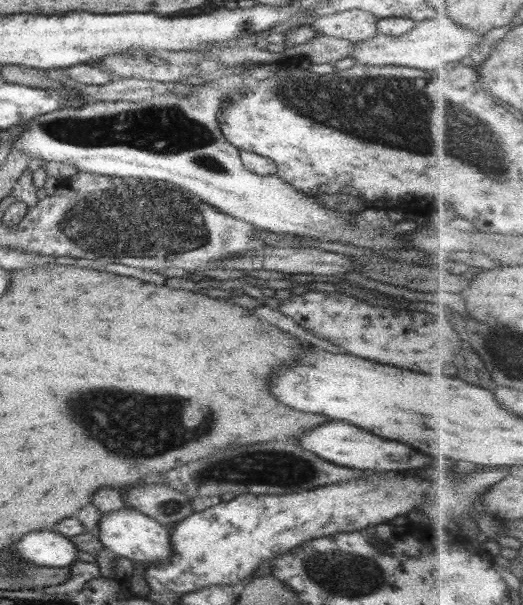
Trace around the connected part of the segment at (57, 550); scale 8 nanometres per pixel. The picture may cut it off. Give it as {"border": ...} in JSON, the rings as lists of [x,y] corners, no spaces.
{"border":[[[52,530],[26,534],[16,552],[30,564],[66,568],[76,562],[79,550],[68,537]]]}

